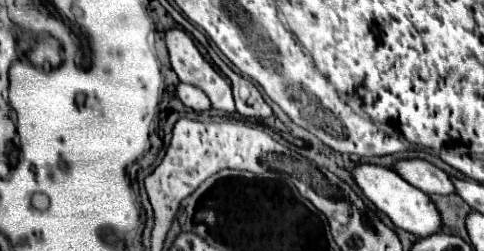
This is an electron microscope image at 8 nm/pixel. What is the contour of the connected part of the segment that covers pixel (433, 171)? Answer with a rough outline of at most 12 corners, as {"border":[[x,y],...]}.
{"border":[[424,159],[392,165],[404,181],[428,195],[454,193],[448,175]]}

